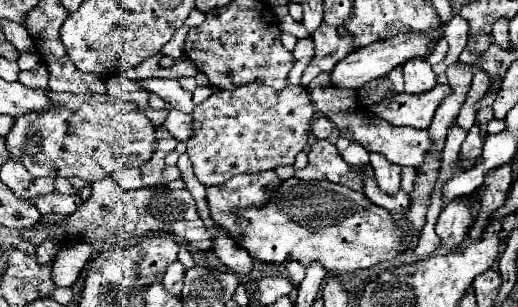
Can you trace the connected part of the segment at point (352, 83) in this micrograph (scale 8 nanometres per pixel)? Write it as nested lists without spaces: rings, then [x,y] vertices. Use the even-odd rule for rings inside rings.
[[[427,32],[397,34],[393,38],[369,44],[369,46],[365,46],[361,50],[353,50],[351,54],[347,54],[329,72],[329,82],[333,82],[333,86],[339,86],[339,88],[353,88],[353,90],[357,90],[363,84],[369,84],[371,80],[383,78],[397,64],[403,64],[403,62],[407,62],[411,58],[425,58],[425,56],[429,56],[429,52],[431,52],[433,46],[435,46],[435,40],[431,40],[431,36]]]

